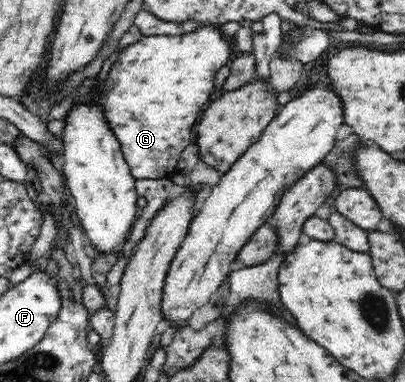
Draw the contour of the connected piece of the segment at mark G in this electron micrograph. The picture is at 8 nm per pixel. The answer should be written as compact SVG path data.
M209 24L185 36L142 36L121 51L103 84L101 103L136 180L169 178L175 172L201 112L213 98L215 75L228 65L231 54L231 42Z

